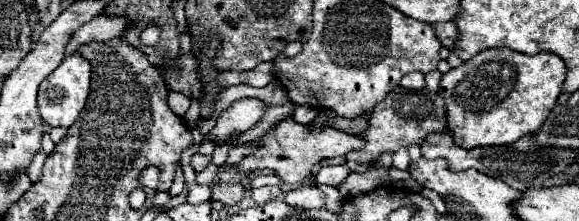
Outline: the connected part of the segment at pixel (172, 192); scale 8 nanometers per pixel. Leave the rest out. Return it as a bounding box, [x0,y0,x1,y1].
[168,162,185,197]

